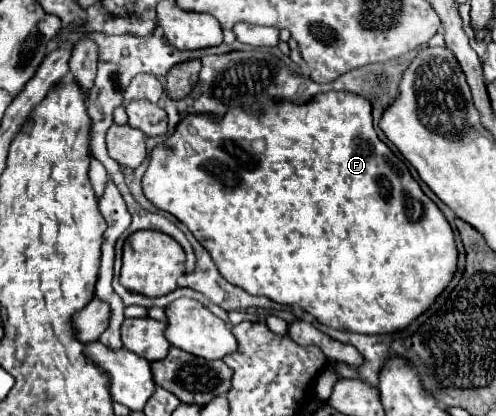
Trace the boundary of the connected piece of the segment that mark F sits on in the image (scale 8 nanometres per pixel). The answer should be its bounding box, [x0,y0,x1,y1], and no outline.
[142,91,458,333]

